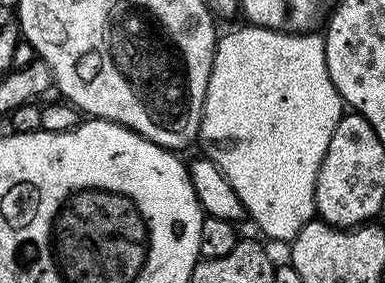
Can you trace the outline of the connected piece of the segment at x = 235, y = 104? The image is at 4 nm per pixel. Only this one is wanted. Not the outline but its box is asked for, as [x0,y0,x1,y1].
[199,27,343,243]

